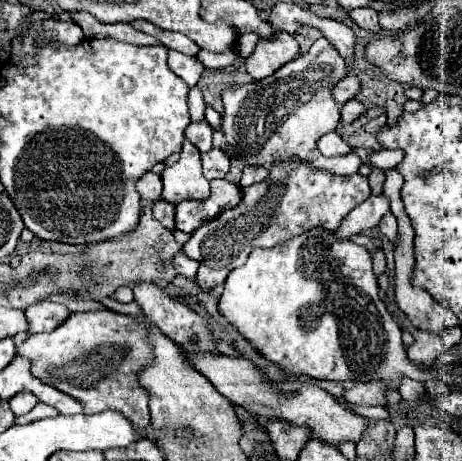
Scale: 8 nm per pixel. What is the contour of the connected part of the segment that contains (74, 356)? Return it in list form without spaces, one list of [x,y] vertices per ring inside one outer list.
[[[112,310],[72,314],[60,328],[50,334],[30,334],[20,346],[18,356],[30,360],[34,378],[74,396],[84,404],[86,414],[118,410],[138,428],[150,424],[148,392],[138,386],[138,370],[152,360],[146,330],[126,314]]]

